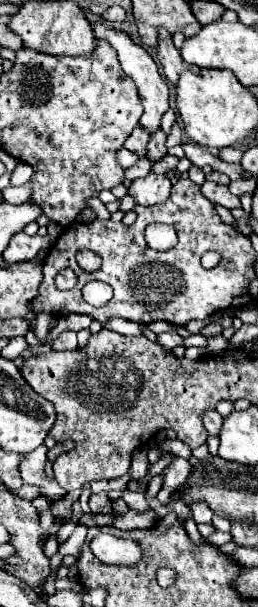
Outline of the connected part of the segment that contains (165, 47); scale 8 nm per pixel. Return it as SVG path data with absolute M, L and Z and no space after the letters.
M159 31L159 51L157 51L157 55L159 55L159 61L163 65L165 79L171 81L173 85L177 85L181 71L199 73L199 67L191 67L183 61L181 53L175 49L175 45L171 41L171 35L167 31Z

